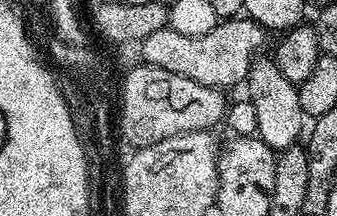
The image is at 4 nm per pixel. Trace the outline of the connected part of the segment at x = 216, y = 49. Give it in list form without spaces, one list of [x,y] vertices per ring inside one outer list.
[[[224,18],[210,30],[210,34],[202,34],[198,38],[189,38],[187,34],[178,34],[178,30],[173,28],[163,28],[154,31],[145,40],[139,41],[140,60],[149,64],[152,68],[170,70],[170,74],[178,74],[182,78],[190,78],[202,86],[229,90],[235,84],[243,85],[248,79],[248,71],[252,68],[252,61],[257,59],[260,47],[264,44],[266,30],[261,24],[256,24],[247,18]]]

